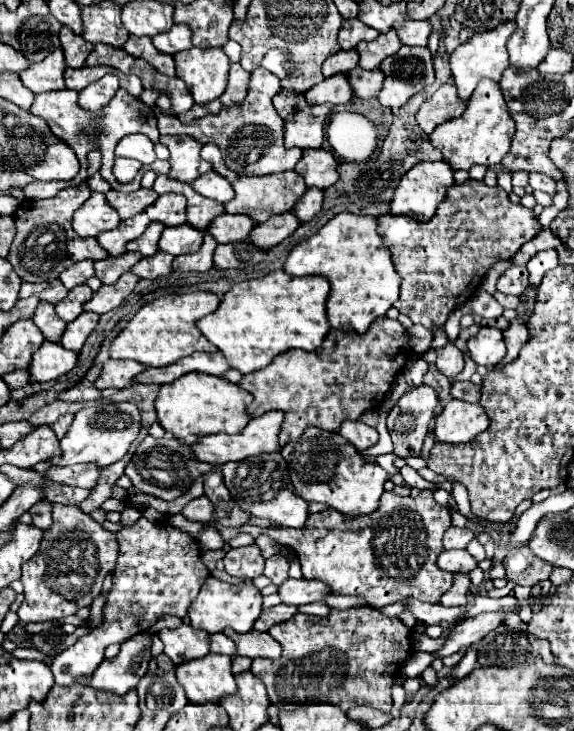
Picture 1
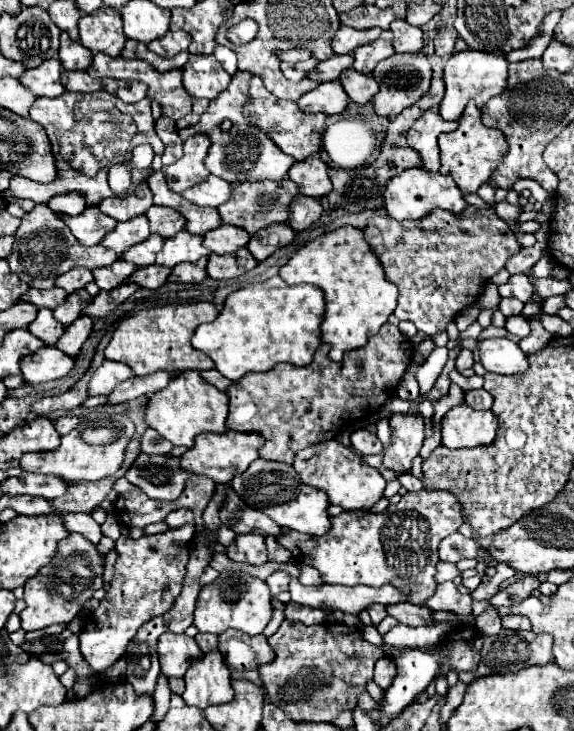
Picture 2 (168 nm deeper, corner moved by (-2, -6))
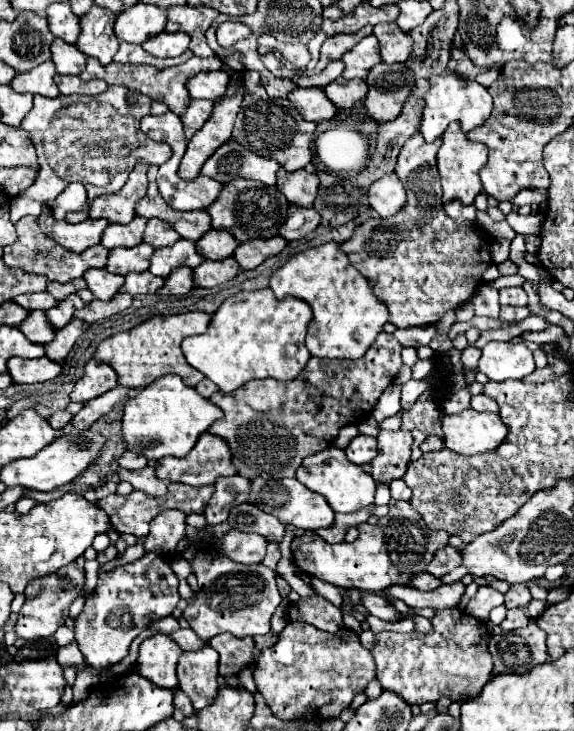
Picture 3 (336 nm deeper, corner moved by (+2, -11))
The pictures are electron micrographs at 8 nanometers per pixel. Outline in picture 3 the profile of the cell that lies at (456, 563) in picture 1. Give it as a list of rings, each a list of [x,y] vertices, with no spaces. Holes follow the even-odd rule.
[[[419,573],[419,575],[415,575],[407,585],[411,585],[411,587],[417,587],[417,589],[421,589],[421,591],[433,591],[435,587],[439,587],[439,585],[443,585],[441,583],[441,579],[439,577],[431,577],[429,573]]]

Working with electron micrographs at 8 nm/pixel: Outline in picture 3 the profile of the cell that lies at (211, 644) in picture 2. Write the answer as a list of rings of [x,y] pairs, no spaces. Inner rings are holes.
[[[179,629],[177,633],[171,635],[175,639],[175,643],[183,649],[183,651],[197,651],[199,647],[207,645],[203,639],[199,639],[191,629]]]

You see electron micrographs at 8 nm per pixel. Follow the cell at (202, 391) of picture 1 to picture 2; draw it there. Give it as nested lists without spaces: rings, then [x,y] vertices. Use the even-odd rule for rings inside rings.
[[[193,370],[193,372],[177,374],[163,390],[149,396],[149,402],[145,408],[145,422],[149,428],[157,430],[173,446],[191,448],[197,434],[227,432],[225,428],[227,410],[229,410],[227,394],[217,390],[213,384],[205,382],[201,374]]]

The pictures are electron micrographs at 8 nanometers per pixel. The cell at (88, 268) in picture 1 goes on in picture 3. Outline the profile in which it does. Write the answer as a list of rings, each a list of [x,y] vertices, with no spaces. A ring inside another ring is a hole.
[[[73,279],[69,283],[47,283],[47,291],[57,299],[57,301],[63,301],[65,297],[77,293],[79,289],[85,287],[85,281],[83,279]]]

